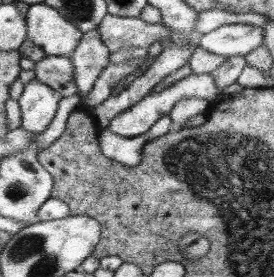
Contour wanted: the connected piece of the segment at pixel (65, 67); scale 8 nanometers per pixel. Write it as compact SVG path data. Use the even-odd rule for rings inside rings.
M45 55L35 66L35 78L55 89L62 97L79 93L75 71L70 58Z

